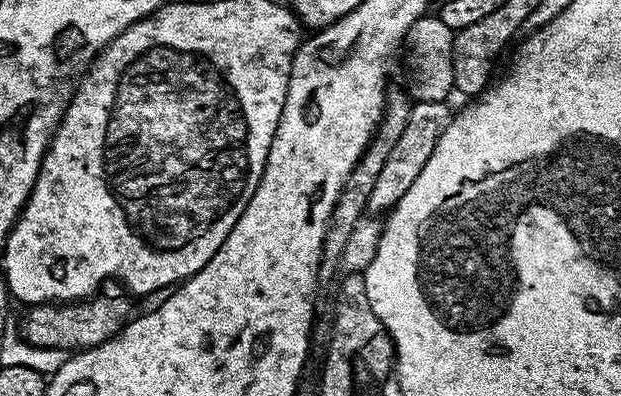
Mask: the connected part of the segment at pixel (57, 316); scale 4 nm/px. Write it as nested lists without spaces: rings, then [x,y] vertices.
[[[94,295],[76,302],[35,304],[23,322],[23,337],[35,347],[84,350],[94,348],[116,336],[130,319],[129,304],[121,296]]]

